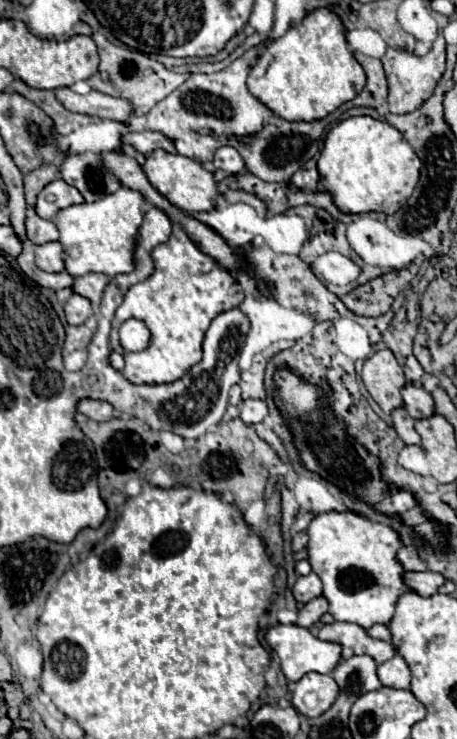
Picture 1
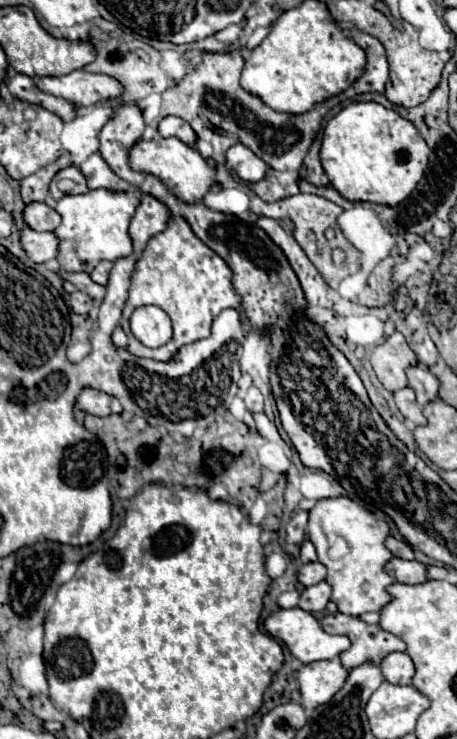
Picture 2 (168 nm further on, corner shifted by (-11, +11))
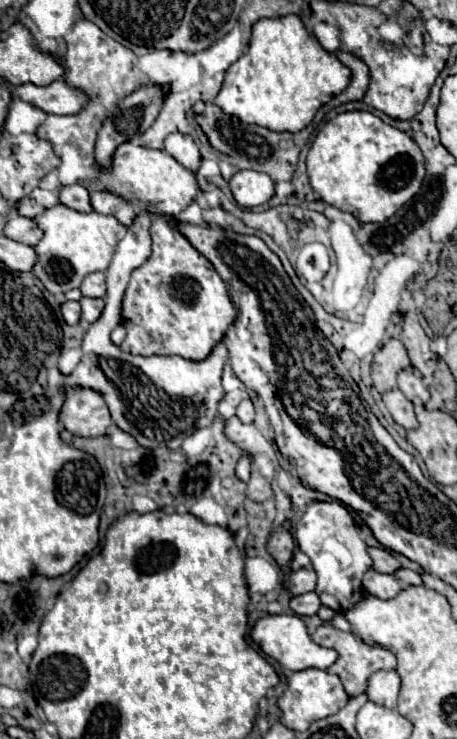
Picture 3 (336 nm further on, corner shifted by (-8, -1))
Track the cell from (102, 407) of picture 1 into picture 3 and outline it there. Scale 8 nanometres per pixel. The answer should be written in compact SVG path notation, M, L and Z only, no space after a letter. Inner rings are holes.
M66 388L66 402L60 410L60 422L78 436L102 436L112 424L104 398L94 390Z

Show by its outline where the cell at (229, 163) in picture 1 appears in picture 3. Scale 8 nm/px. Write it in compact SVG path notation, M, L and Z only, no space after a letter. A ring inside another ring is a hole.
M240 170L230 178L230 188L236 202L244 208L254 208L268 202L274 194L274 182L268 174L256 170Z

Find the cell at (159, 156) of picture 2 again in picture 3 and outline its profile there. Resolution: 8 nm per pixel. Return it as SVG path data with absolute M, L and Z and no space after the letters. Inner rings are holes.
M124 142L114 152L112 168L110 172L104 172L96 166L98 180L88 182L88 188L108 188L110 192L116 192L124 196L126 200L138 200L154 206L160 214L178 216L190 202L194 202L196 194L200 192L200 186L196 182L194 172L184 168L176 158L172 158L164 150L152 150L146 146L136 146L132 142Z

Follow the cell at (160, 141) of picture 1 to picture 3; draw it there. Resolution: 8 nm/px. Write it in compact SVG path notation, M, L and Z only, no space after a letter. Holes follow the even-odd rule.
M174 132L164 140L164 150L174 156L182 166L186 166L188 170L196 172L200 166L200 152L198 146L194 144L194 140L186 134Z

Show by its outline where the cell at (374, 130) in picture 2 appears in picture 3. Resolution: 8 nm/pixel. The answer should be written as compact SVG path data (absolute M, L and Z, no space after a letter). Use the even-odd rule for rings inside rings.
M362 110L332 118L312 142L306 158L312 188L326 204L354 214L360 222L384 222L394 216L424 180L424 156L402 130Z

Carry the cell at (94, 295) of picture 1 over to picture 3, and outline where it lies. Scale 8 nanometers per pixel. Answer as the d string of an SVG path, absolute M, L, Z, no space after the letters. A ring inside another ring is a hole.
M92 272L84 278L80 286L82 296L92 296L92 298L104 298L106 296L106 274L104 272Z

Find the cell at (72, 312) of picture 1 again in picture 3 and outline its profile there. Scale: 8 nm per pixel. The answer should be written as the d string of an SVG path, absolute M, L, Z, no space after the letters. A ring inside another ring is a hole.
M64 302L62 304L62 318L66 324L78 324L80 322L80 304L78 302Z

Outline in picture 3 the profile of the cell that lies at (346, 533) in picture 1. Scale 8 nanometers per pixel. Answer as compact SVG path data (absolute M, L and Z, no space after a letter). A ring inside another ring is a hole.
M340 502L308 504L302 520L294 528L294 534L300 550L308 554L318 574L316 594L326 608L332 608L336 612L346 612L366 596L366 590L362 586L362 576L372 568L372 558L361 536L360 527L354 522L344 504Z

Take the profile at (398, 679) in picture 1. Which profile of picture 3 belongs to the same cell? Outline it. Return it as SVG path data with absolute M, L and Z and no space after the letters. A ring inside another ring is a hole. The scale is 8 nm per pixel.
M378 670L370 676L366 694L372 702L396 708L400 696L400 676L396 670Z

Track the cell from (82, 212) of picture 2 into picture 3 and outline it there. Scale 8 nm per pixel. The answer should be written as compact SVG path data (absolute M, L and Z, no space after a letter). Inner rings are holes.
M56 204L54 208L38 216L38 226L44 230L44 238L40 240L40 244L36 244L40 260L36 262L34 274L42 280L50 294L80 288L82 280L88 274L108 270L116 252L118 238L126 230L114 216L104 216L98 212L82 214L64 204Z

